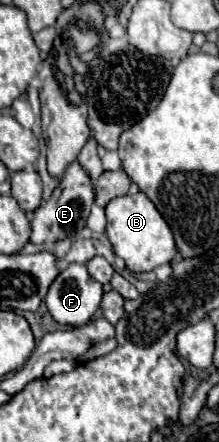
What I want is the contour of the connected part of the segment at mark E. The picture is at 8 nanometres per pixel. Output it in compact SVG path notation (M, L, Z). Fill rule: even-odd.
M74 161L66 169L66 173L60 179L58 187L54 189L52 197L34 211L30 241L36 245L46 245L46 243L54 243L58 239L72 237L78 231L82 231L82 227L86 225L86 219L90 215L90 207L94 203L94 197L96 197L96 193L94 193L94 185L92 185L90 175L86 173L86 169L78 161Z

